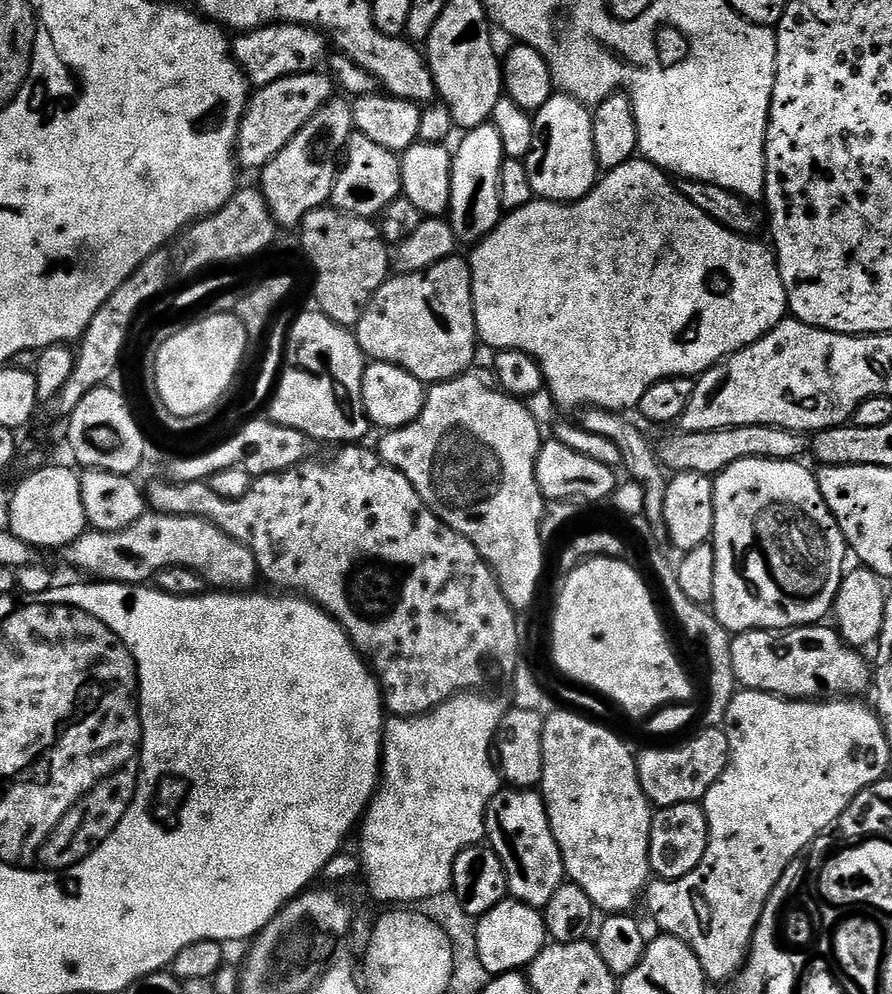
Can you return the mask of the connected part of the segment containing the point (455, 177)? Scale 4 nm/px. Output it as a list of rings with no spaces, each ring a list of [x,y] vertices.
[[[490,122],[469,128],[461,136],[464,137],[460,145],[454,148],[452,158],[452,185],[446,221],[452,227],[457,241],[464,243],[465,240],[468,246],[472,246],[500,225],[502,209],[498,198],[498,170],[505,154],[498,130]]]

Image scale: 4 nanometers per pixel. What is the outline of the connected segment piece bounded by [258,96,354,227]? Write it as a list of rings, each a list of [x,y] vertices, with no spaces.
[[[333,97],[261,169],[258,186],[277,225],[297,227],[306,214],[323,207],[331,199],[333,182],[338,171],[336,152],[347,145],[353,131],[351,103],[343,97]]]

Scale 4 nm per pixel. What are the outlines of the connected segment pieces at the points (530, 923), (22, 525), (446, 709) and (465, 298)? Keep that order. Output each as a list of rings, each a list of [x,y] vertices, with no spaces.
[[[511,898],[504,899],[498,906],[494,906],[494,910],[479,917],[476,932],[478,956],[486,970],[492,974],[527,969],[550,940],[543,915],[530,905]]]
[[[45,466],[27,473],[23,479],[12,496],[6,521],[7,527],[15,536],[22,538],[22,542],[41,550],[62,550],[89,527],[86,510],[82,506],[80,478],[75,471],[72,473],[68,468]]]
[[[469,690],[421,716],[398,716],[385,723],[380,783],[358,825],[359,867],[363,875],[368,875],[373,898],[388,904],[384,906],[411,906],[451,889],[458,854],[485,839],[484,811],[502,788],[493,752],[496,732],[506,711],[506,704],[490,697]]]
[[[449,258],[432,264],[429,268],[422,269],[420,272],[402,273],[389,275],[388,279],[380,285],[380,289],[372,295],[371,302],[365,306],[362,318],[354,326],[356,340],[360,344],[365,357],[372,362],[383,362],[386,364],[397,364],[402,370],[406,370],[414,378],[418,378],[420,383],[425,386],[441,384],[444,380],[453,380],[455,376],[465,375],[469,371],[468,368],[476,360],[476,344],[478,345],[478,337],[476,335],[476,319],[474,318],[474,310],[472,309],[472,279],[469,269],[457,258]]]

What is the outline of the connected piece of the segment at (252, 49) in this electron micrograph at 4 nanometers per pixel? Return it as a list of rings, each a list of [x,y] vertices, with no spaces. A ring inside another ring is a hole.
[[[270,24],[266,28],[257,28],[237,37],[237,40],[231,41],[230,51],[236,63],[240,65],[241,72],[256,86],[280,80],[283,76],[307,74],[326,56],[325,37],[313,28],[304,28],[300,24]]]

